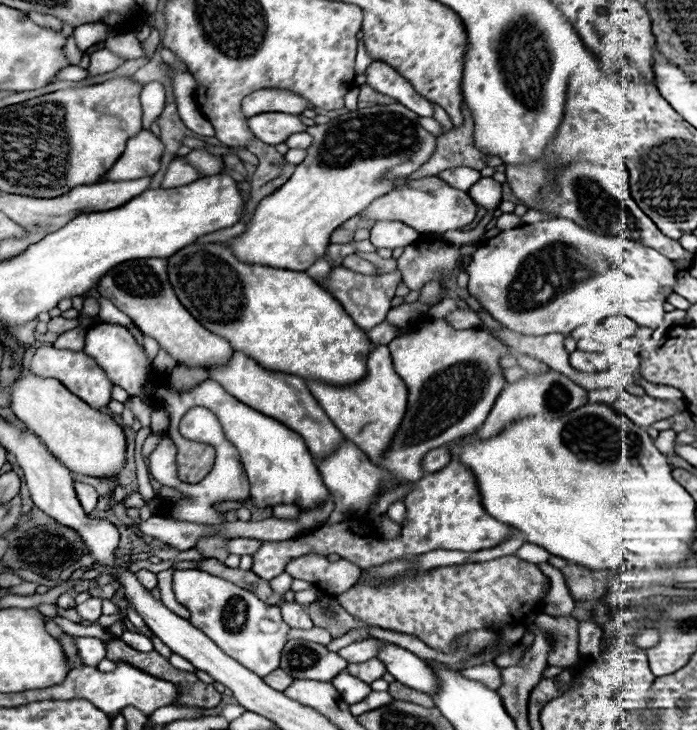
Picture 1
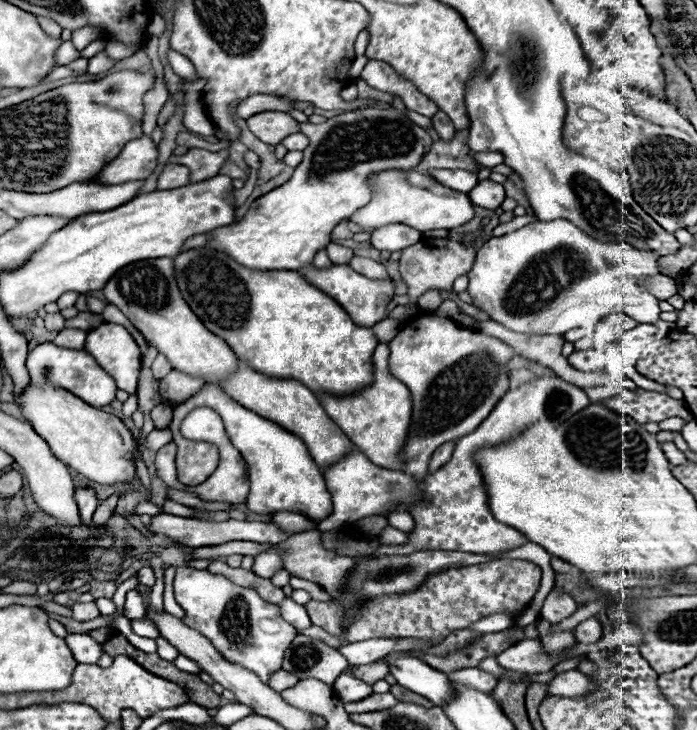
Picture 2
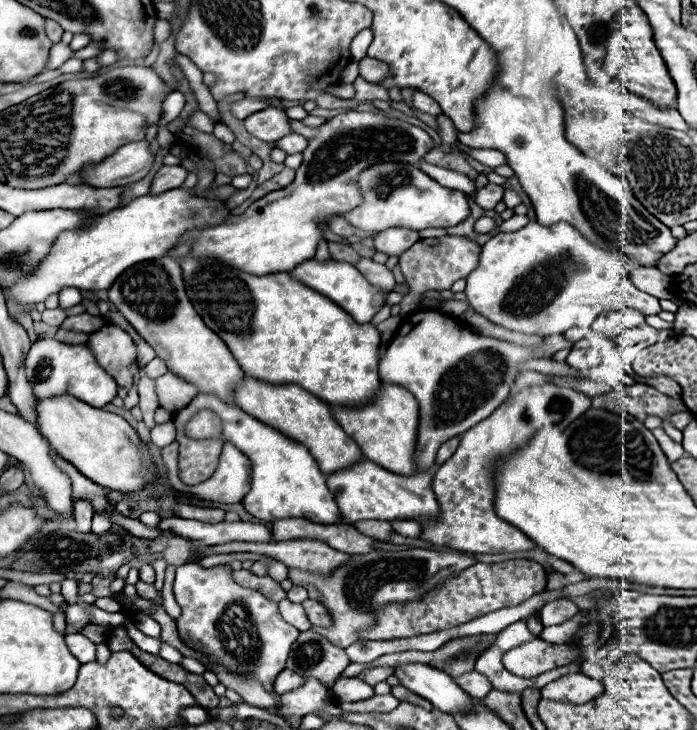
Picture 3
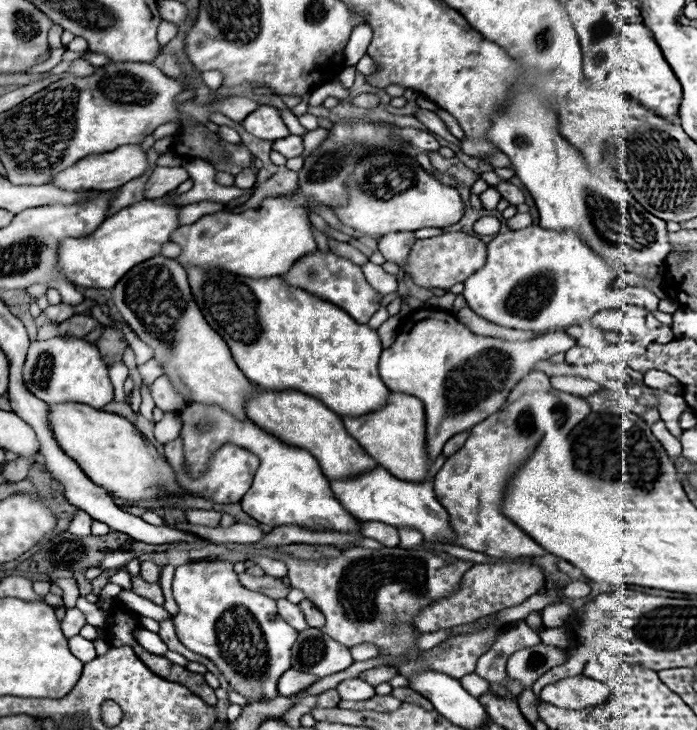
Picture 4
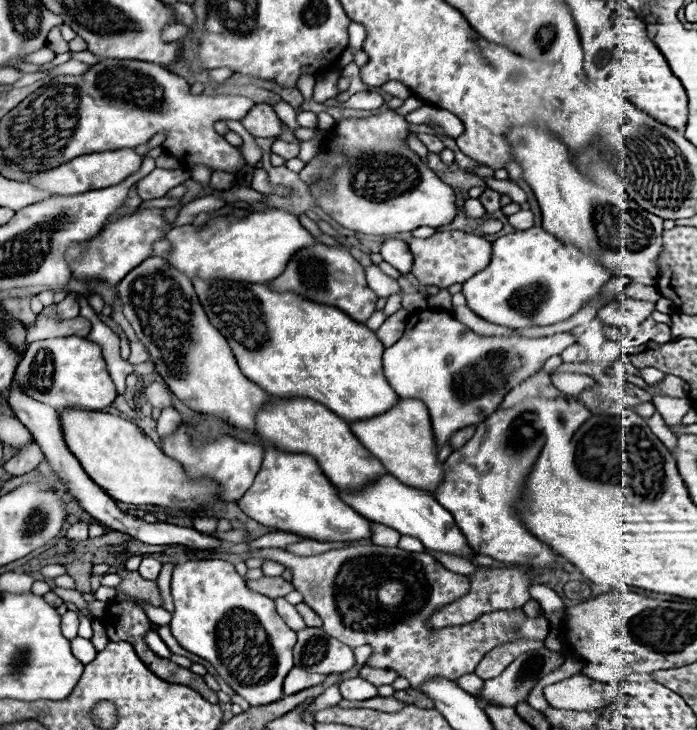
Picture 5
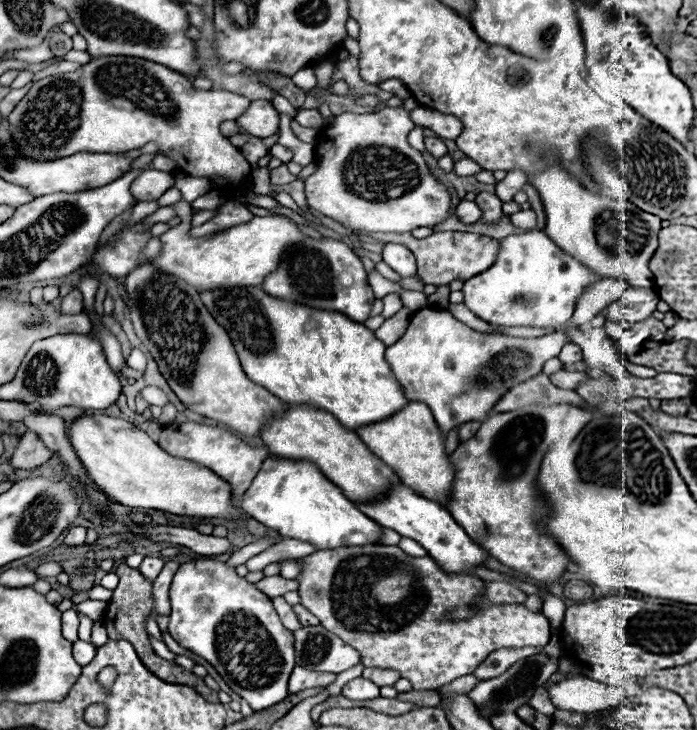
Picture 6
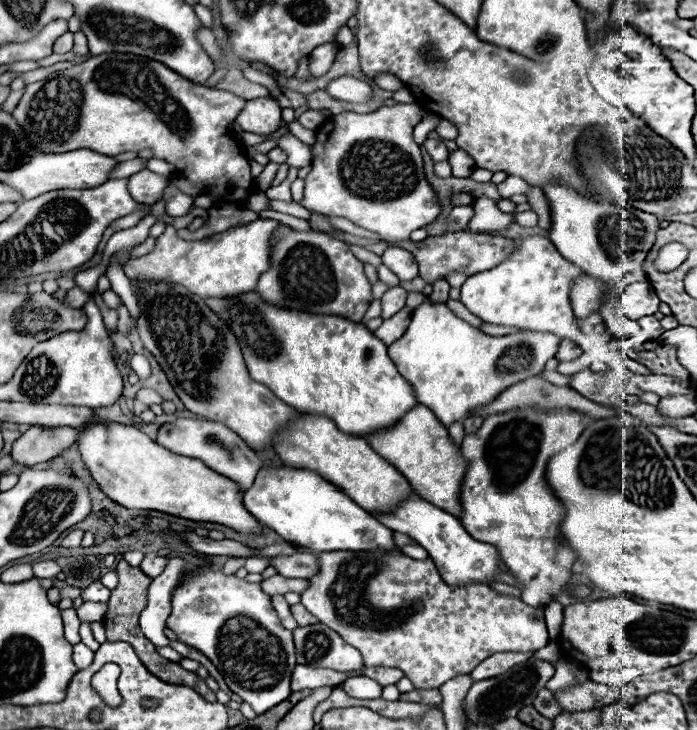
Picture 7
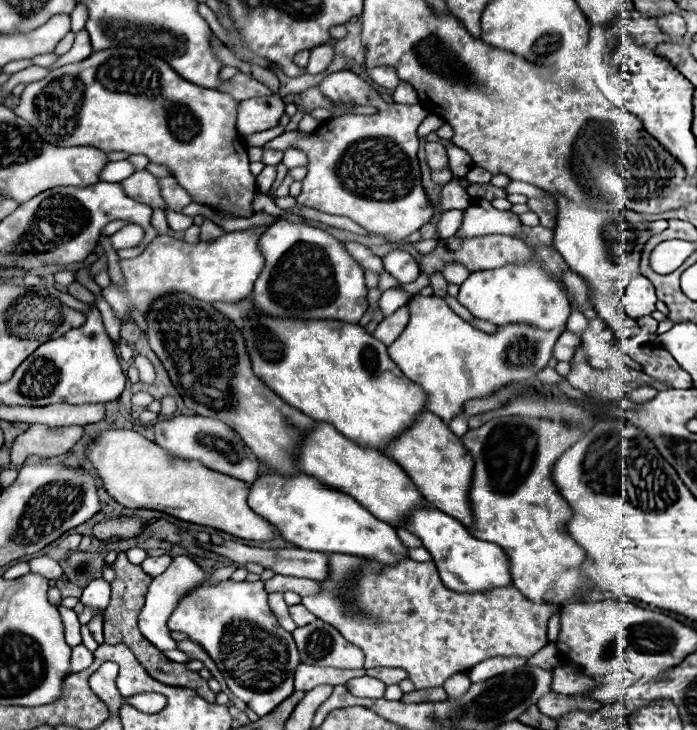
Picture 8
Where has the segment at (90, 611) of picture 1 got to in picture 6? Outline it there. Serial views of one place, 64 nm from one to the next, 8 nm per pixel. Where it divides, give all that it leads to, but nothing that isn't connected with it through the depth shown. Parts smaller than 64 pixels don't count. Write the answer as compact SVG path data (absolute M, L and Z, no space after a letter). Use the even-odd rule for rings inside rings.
M76 610L62 612L62 634L70 642L78 640L78 614L76 614Z

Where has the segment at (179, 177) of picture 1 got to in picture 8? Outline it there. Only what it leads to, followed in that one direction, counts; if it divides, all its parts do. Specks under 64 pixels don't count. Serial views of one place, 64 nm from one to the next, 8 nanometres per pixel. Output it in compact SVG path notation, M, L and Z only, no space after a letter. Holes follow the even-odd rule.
M148 170L134 172L130 178L122 180L122 186L130 198L136 198L138 202L144 202L152 208L166 208L166 202L160 196L158 178L152 176Z

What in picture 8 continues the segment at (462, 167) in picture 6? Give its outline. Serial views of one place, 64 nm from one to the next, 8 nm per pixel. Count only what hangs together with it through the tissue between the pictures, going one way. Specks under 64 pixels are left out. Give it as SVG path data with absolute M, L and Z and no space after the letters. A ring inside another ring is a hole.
M458 146L448 148L448 158L450 158L448 166L456 178L464 178L472 170L472 158Z

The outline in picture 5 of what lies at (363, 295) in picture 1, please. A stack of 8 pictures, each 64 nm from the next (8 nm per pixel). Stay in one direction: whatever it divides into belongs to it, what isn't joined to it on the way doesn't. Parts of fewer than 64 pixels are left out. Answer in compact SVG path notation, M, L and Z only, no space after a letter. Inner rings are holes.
M314 244L310 248L300 250L292 256L286 270L272 280L272 288L278 292L296 292L306 296L308 300L336 306L344 310L356 322L366 322L376 312L378 296L368 288L364 278L364 266L360 266L344 248L332 248L326 244Z

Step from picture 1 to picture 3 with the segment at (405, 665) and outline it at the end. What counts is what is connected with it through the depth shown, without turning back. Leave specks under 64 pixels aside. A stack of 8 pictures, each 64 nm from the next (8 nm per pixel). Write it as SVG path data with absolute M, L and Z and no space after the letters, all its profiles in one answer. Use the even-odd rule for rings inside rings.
M400 664L394 668L394 676L400 684L422 698L428 698L434 708L444 710L446 714L468 712L474 708L474 700L442 670L436 670L428 664Z

